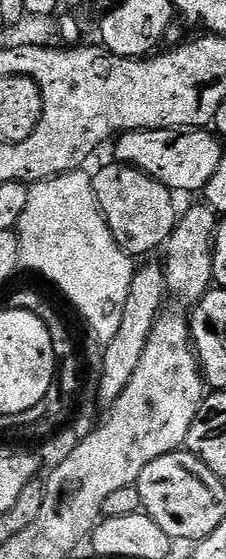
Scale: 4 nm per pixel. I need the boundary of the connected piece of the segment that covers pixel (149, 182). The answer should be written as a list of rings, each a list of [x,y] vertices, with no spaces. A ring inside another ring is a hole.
[[[116,162],[94,171],[92,182],[107,227],[123,251],[138,258],[166,245],[179,219],[174,193],[167,186],[133,166]]]

